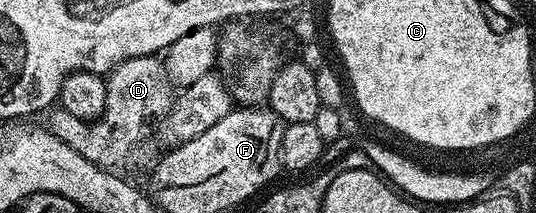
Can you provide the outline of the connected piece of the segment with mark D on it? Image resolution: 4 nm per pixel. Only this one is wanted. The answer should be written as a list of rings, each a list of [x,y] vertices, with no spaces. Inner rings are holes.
[[[138,56],[124,60],[107,73],[106,106],[99,120],[74,118],[66,109],[56,106],[47,113],[46,128],[70,150],[78,150],[82,158],[100,168],[124,170],[152,132],[152,123],[168,113],[174,99],[174,88],[163,63],[156,56]],[[173,91],[173,92],[172,92]]]

